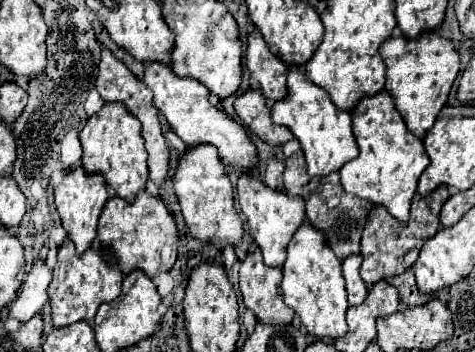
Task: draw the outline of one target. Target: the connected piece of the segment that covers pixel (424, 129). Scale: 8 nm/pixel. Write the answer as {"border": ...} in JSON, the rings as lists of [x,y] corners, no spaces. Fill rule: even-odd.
{"border":[[[423,32],[415,40],[389,38],[379,52],[387,68],[385,90],[393,96],[395,108],[403,116],[407,130],[423,140],[435,124],[441,108],[447,104],[451,86],[459,74],[459,54],[453,42],[441,38],[437,32]]]}

